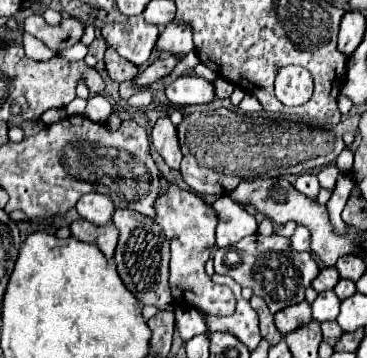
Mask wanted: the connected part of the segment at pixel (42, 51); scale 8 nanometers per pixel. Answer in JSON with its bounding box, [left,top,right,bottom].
[23,32,56,61]

